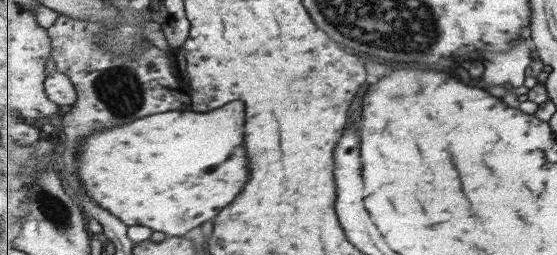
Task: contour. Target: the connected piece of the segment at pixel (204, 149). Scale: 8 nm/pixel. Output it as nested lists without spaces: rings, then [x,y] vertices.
[[[232,102],[208,113],[198,113],[193,110],[161,112],[157,116],[149,116],[145,120],[137,120],[133,124],[117,126],[117,128],[103,130],[103,132],[97,132],[97,134],[89,136],[89,140],[85,140],[85,148],[81,148],[79,176],[81,176],[87,192],[93,196],[93,200],[99,202],[103,208],[109,208],[109,212],[113,212],[115,216],[121,216],[121,220],[125,221],[125,224],[129,226],[137,226],[137,224],[139,226],[148,226],[154,231],[165,232],[171,237],[181,237],[183,234],[187,234],[189,230],[209,222],[209,218],[213,218],[225,206],[229,206],[241,194],[245,184],[249,182],[249,156],[247,156],[243,140],[245,140],[245,104],[243,102]]]

